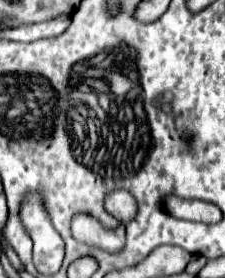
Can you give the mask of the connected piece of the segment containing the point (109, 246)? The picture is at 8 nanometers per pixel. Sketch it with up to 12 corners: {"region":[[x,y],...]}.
{"region":[[89,213],[73,217],[73,239],[107,253],[125,245],[121,225],[109,229]]}

